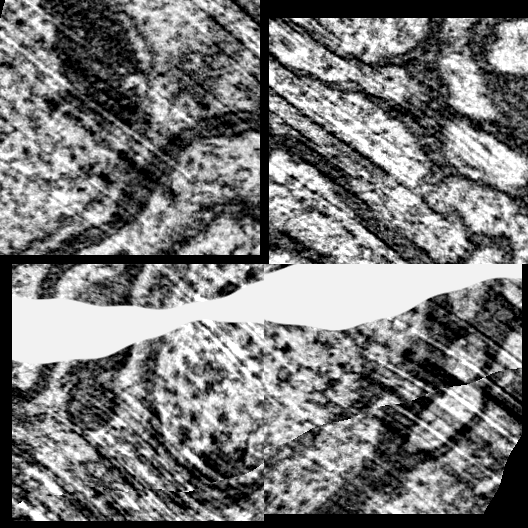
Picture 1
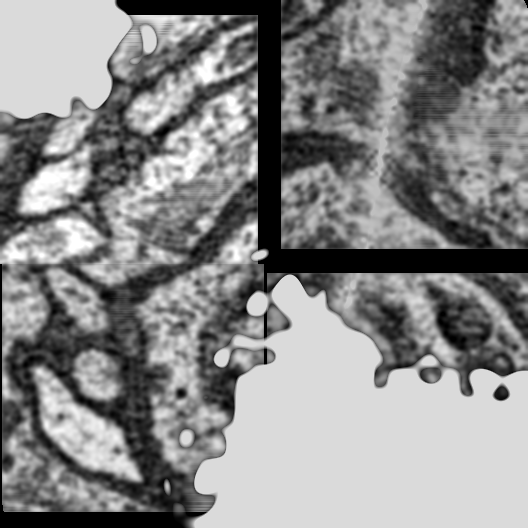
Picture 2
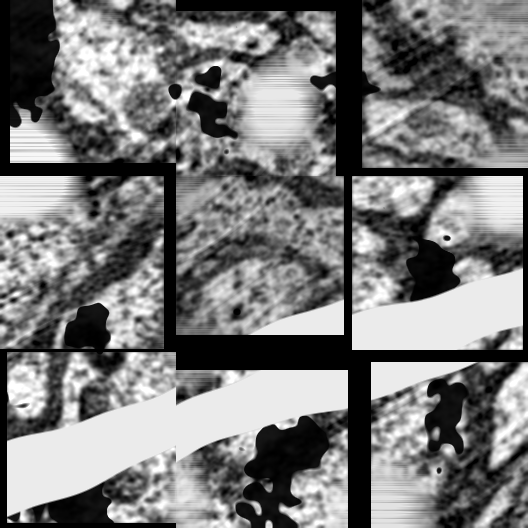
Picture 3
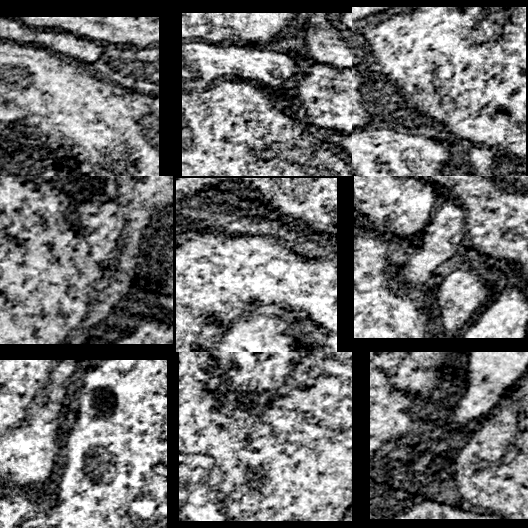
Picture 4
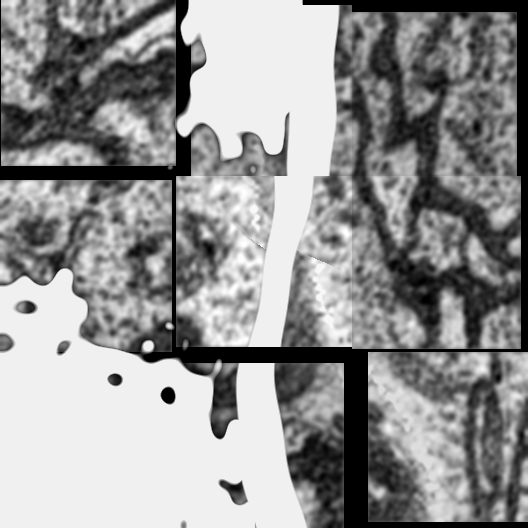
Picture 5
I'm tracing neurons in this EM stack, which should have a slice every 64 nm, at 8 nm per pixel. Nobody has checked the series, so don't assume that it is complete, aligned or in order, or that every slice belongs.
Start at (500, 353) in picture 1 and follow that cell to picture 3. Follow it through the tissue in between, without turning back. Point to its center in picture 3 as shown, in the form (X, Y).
(523, 400)

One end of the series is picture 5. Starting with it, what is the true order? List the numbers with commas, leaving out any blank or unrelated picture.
5, 4, 3, 2, 1

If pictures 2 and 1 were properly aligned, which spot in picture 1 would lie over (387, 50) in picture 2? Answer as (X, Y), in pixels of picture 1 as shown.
(165, 27)

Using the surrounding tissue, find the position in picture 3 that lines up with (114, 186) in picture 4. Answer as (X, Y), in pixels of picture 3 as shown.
(111, 185)

